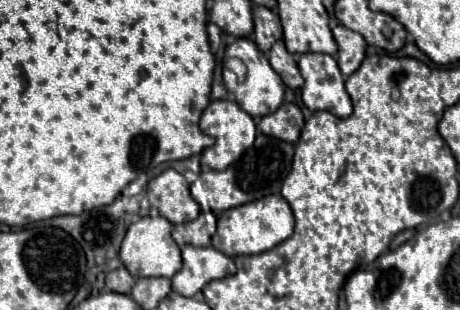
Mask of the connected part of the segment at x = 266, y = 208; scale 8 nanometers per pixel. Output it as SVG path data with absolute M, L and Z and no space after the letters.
M266 195L264 199L223 212L217 219L217 228L211 244L228 257L256 255L276 247L278 243L288 239L292 231L294 231L294 215L286 199L280 195Z

